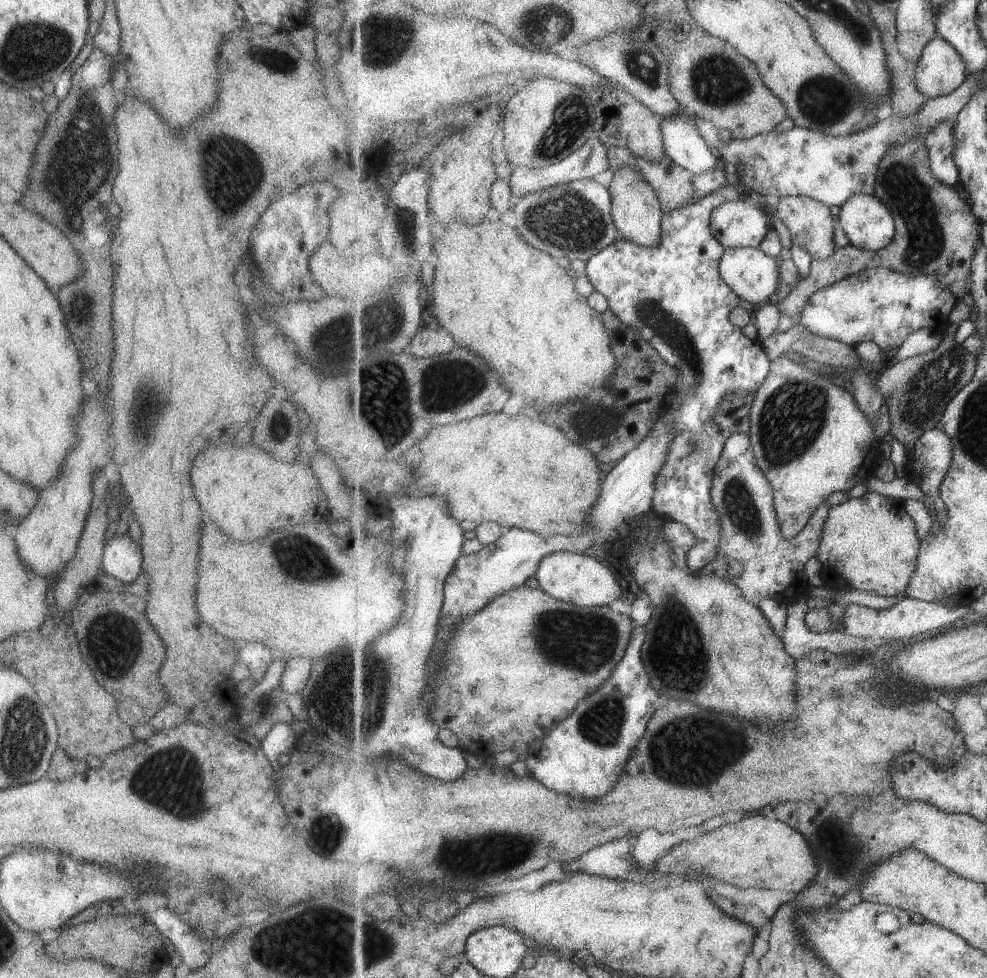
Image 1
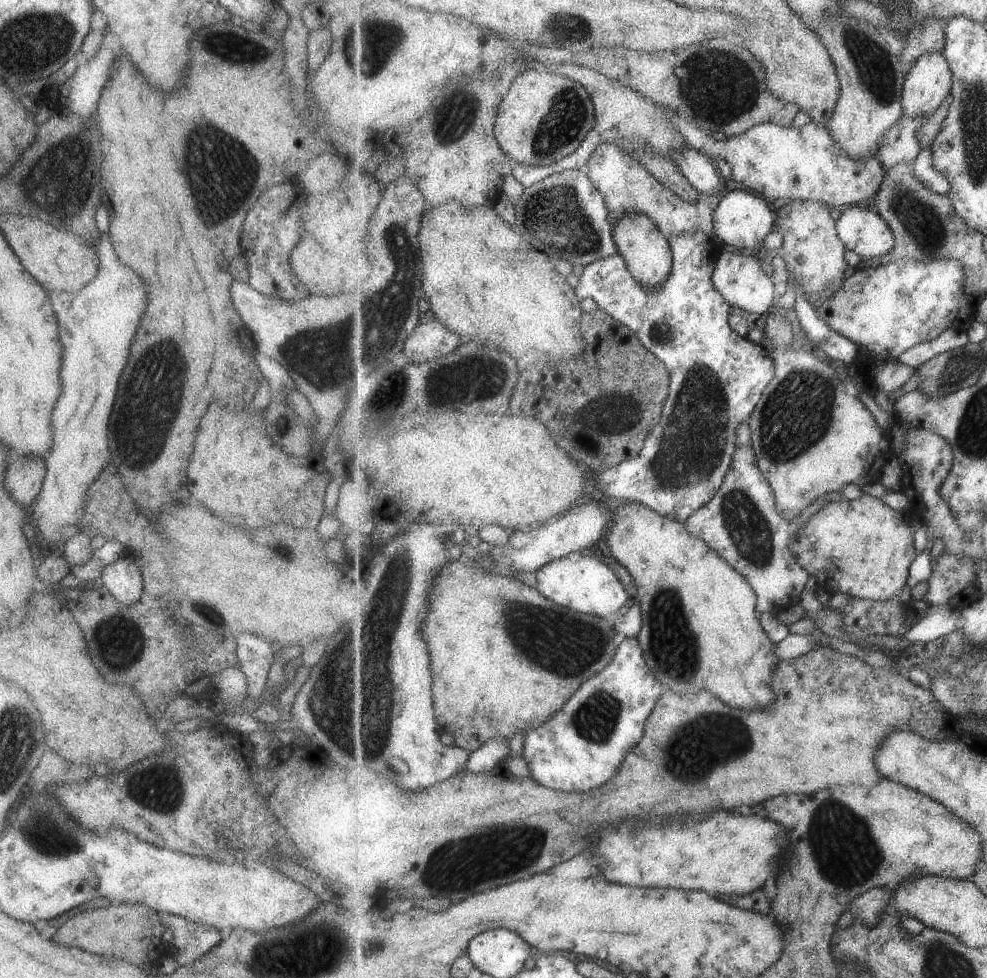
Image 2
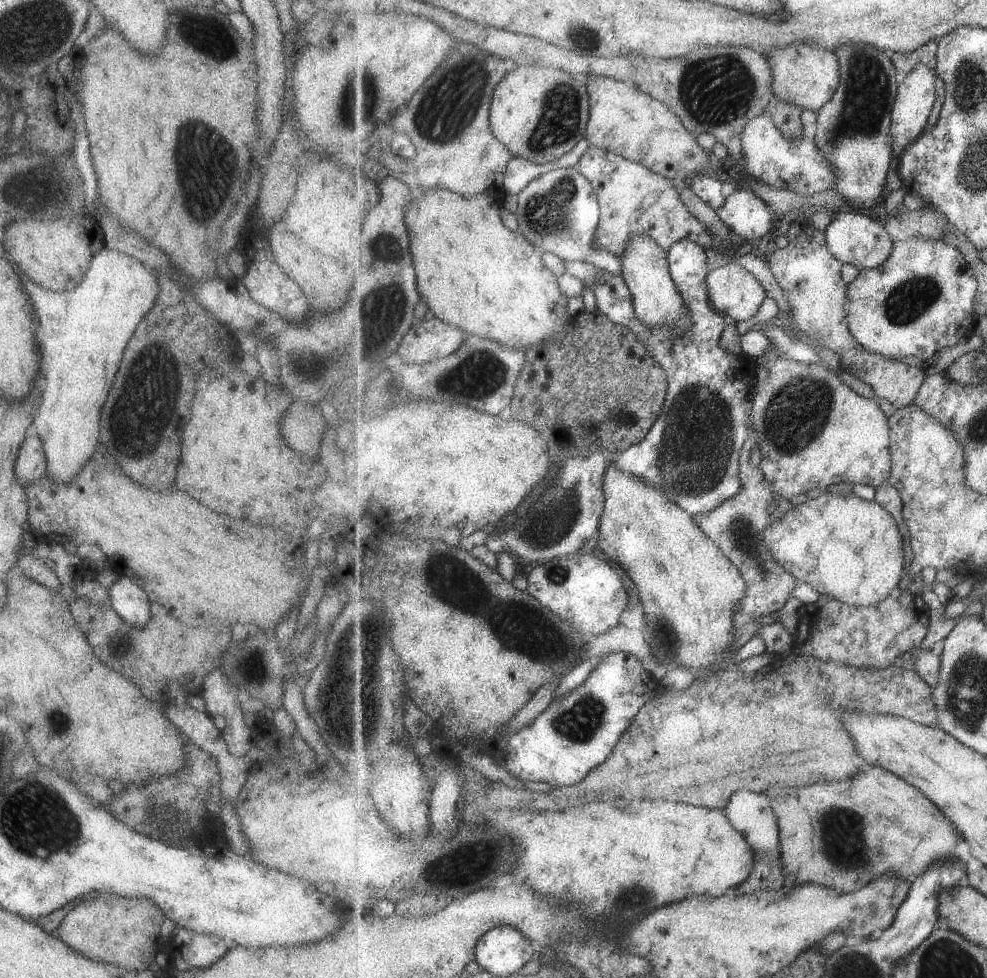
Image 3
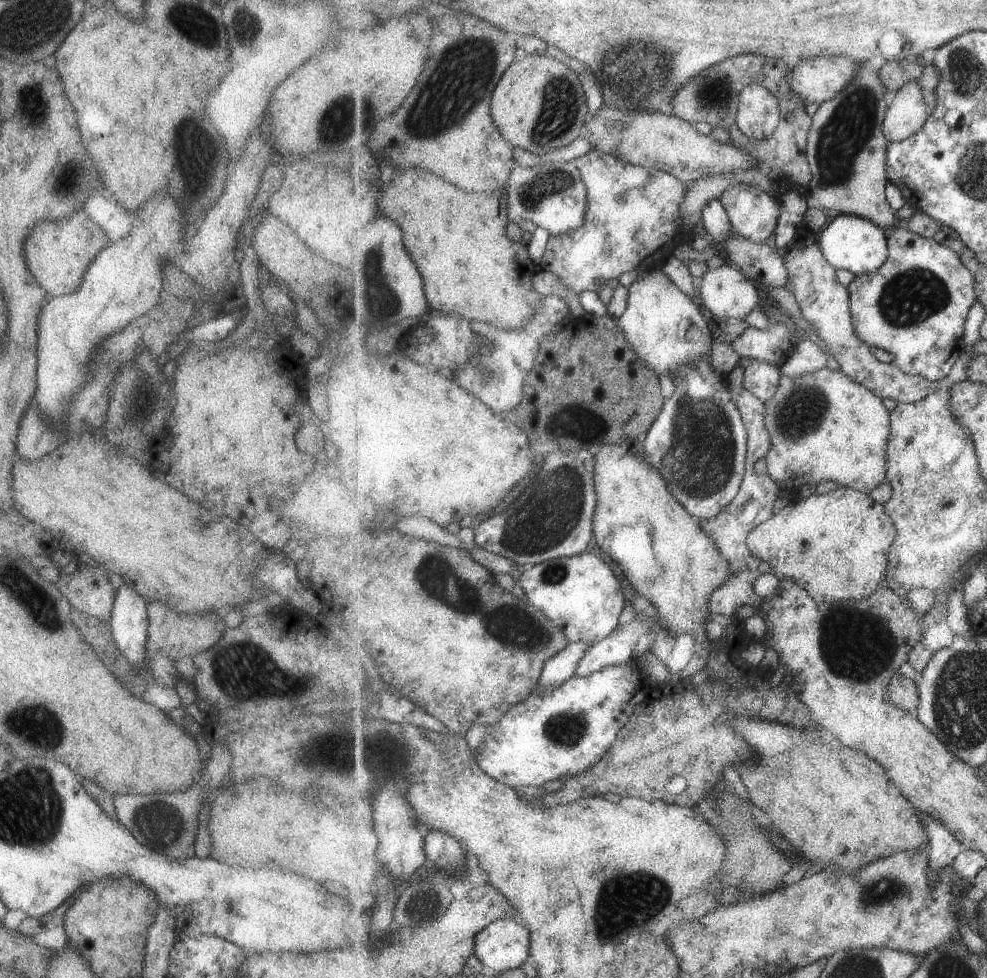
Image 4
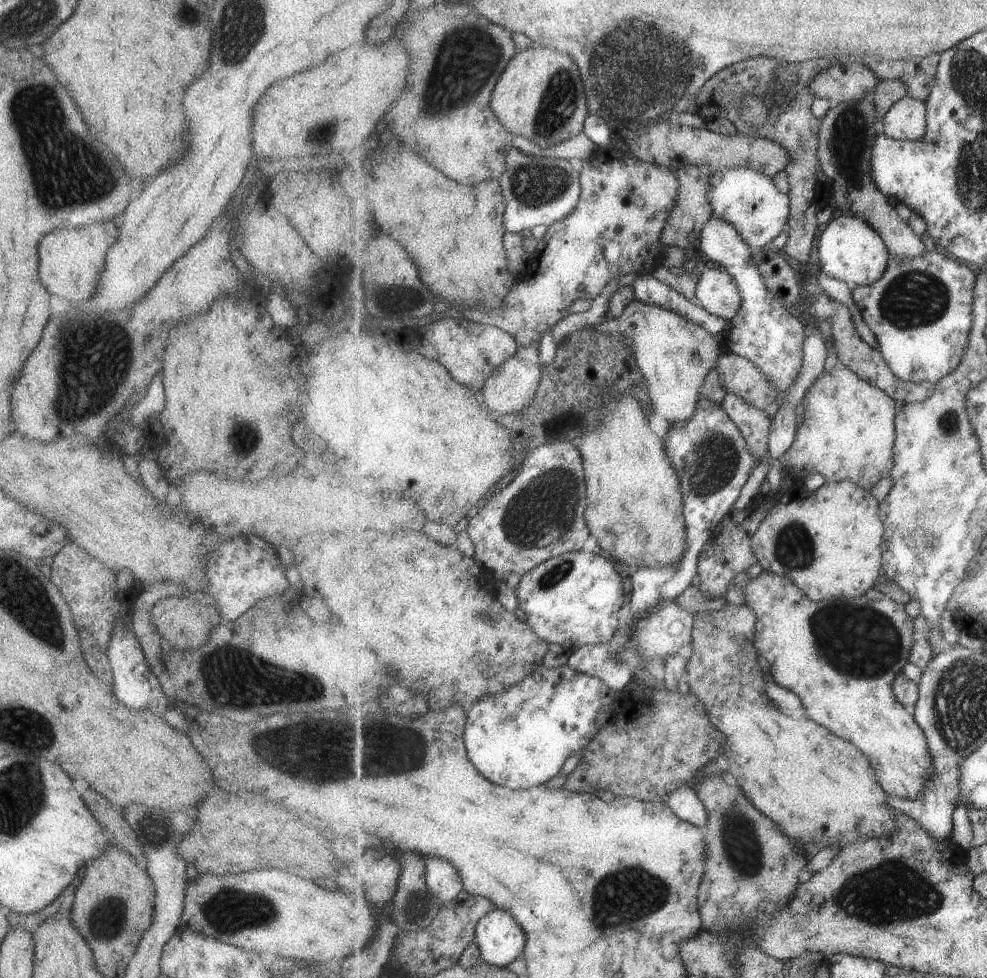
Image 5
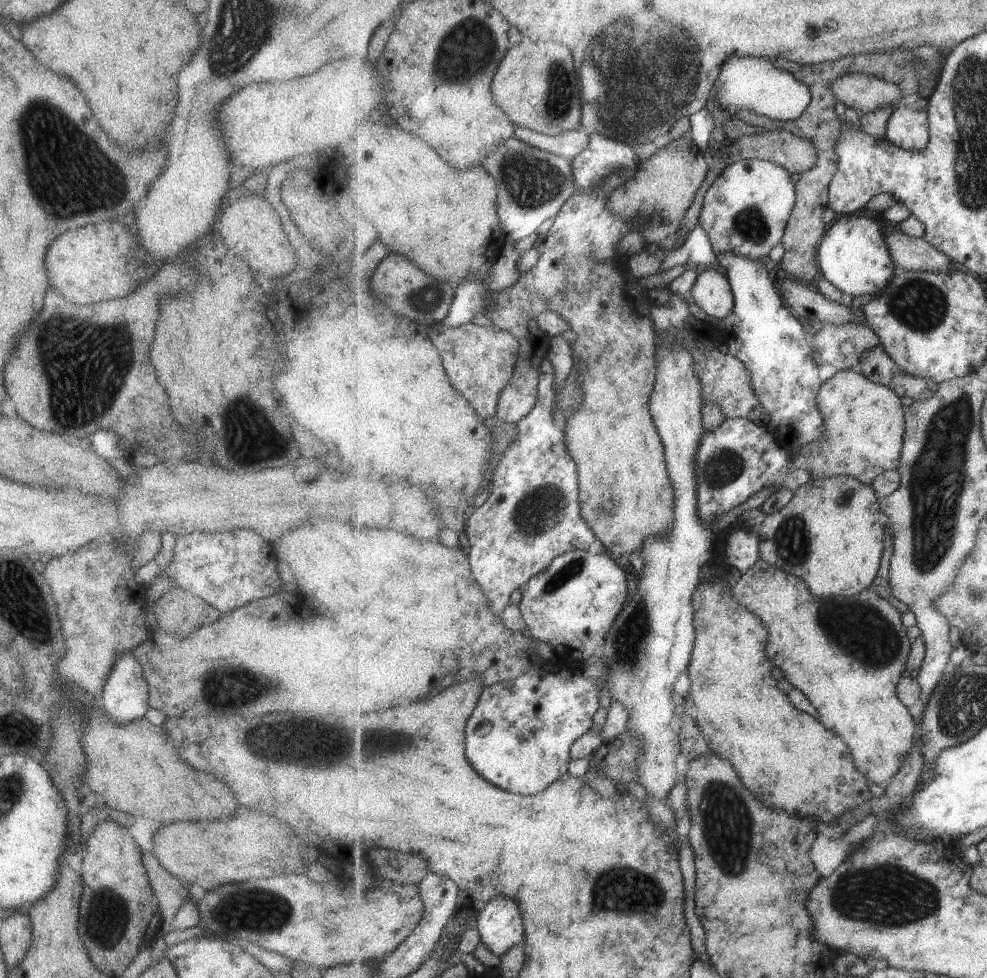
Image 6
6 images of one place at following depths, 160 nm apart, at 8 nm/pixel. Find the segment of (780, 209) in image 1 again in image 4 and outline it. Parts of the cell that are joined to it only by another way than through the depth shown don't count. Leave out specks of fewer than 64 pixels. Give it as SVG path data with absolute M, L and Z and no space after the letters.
M803 224L797 225L795 234L796 237L784 250L784 259L790 274L785 288L795 296L803 318L810 323L810 329L825 342L842 372L877 396L891 398L897 403L914 403L927 398L935 387L932 381L924 376L910 375L895 363L881 362L872 352L873 348L861 340L853 324L848 287L837 280L838 268L825 256L820 247L819 236Z

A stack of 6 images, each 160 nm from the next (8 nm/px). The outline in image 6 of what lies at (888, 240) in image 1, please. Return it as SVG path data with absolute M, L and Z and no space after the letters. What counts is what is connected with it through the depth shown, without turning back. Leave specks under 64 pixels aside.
M855 214L836 217L827 228L819 246L819 266L827 280L851 296L877 296L895 276L894 260L886 232L888 229L869 216Z

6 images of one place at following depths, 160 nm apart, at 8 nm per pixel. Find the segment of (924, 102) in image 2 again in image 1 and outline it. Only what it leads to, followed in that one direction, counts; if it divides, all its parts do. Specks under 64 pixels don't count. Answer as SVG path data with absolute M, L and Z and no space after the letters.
M937 36L924 48L916 75L920 91L932 99L956 91L968 78L968 66L953 44Z

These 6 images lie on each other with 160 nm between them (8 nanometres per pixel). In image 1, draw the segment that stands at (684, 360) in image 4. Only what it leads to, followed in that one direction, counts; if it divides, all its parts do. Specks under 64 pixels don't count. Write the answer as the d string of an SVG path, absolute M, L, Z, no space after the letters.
M625 165L616 171L612 170L612 172L613 177L609 187L613 197L612 213L621 235L625 239L648 247L659 244L665 212L656 188L653 188L653 185L644 179L644 174L641 171L631 165Z

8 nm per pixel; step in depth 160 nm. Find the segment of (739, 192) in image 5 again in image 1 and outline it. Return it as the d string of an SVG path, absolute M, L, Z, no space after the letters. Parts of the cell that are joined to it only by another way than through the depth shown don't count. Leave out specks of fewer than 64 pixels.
M755 197L720 204L713 209L711 220L716 237L727 249L760 247L771 225L769 213Z

